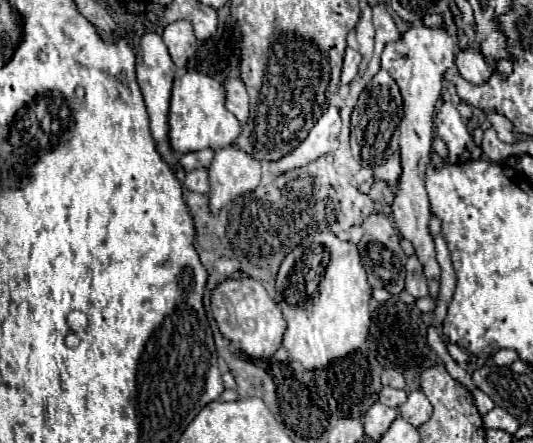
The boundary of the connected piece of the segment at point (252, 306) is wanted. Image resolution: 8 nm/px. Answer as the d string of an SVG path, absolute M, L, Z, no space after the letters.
M224 280L212 292L212 312L222 336L250 358L270 358L282 346L286 320L280 306L266 294L264 286L258 280Z

